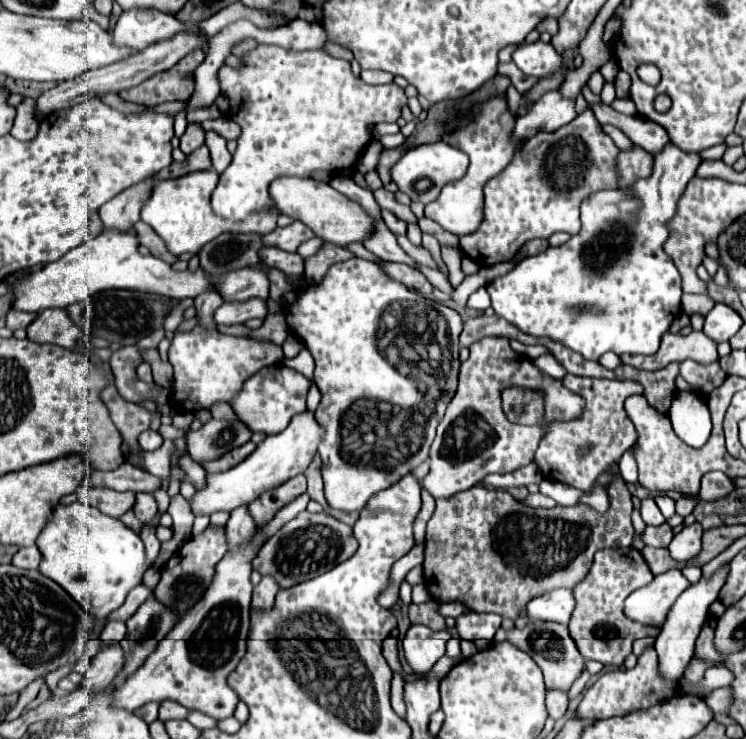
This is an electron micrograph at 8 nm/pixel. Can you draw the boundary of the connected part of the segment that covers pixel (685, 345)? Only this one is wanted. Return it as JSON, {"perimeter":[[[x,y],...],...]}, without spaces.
{"perimeter":[[[692,330],[688,336],[666,332],[654,356],[620,356],[620,360],[640,370],[660,370],[670,362],[684,362],[684,360],[710,364],[718,360],[718,352],[716,342],[704,336],[704,332]]]}

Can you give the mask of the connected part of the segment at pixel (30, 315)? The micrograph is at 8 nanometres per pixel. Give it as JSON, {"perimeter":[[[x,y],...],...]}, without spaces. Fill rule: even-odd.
{"perimeter":[[[8,312],[6,314],[6,326],[10,328],[10,330],[16,330],[16,328],[26,328],[34,318],[36,318],[38,314],[34,314],[34,312]]]}

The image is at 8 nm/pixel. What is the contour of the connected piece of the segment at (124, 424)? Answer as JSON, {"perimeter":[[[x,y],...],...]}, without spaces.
{"perimeter":[[[108,386],[102,392],[100,398],[106,404],[106,408],[110,412],[110,418],[114,422],[114,426],[120,430],[122,440],[128,444],[130,452],[132,454],[140,454],[142,450],[138,448],[136,440],[138,440],[140,432],[150,428],[150,412],[140,408],[140,406],[136,406],[136,404],[132,404],[132,402],[126,402],[116,392],[116,386]]]}

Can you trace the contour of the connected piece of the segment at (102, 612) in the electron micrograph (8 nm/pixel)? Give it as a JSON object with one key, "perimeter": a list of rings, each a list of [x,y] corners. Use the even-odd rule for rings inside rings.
{"perimeter":[[[72,502],[68,506],[56,504],[50,520],[36,538],[36,546],[42,552],[40,572],[58,582],[84,612],[90,612],[102,624],[104,618],[124,602],[128,590],[142,582],[146,570],[140,536],[124,526],[122,520],[110,518],[84,502]]]}

